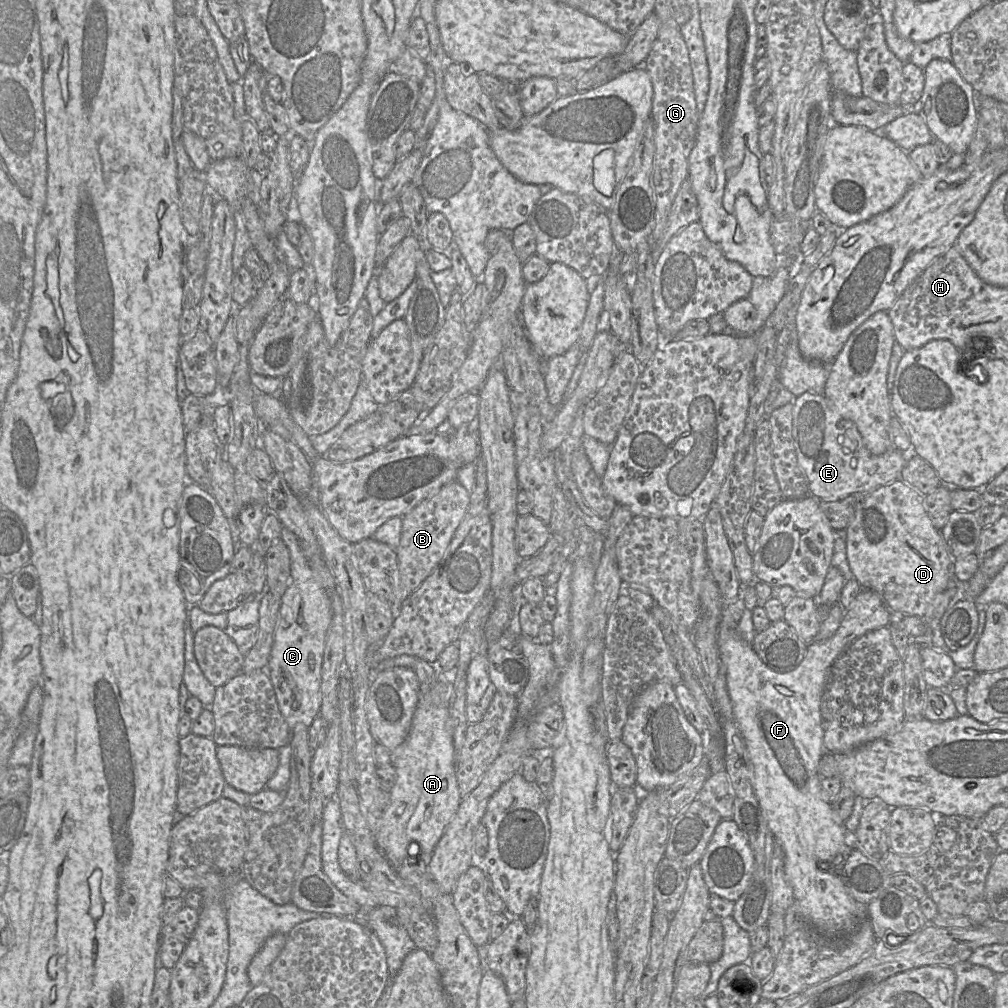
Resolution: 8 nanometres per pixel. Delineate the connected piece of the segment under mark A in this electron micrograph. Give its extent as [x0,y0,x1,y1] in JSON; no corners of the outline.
[375,671,462,868]

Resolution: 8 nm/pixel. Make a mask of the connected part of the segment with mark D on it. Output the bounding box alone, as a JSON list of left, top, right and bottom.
[847,478,953,618]

